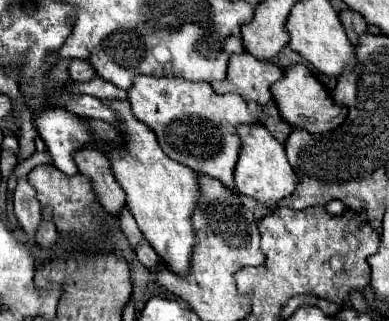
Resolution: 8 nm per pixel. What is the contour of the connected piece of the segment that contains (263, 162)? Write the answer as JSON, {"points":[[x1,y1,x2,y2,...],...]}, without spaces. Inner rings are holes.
{"points":[[262,123,240,125,236,129,236,133,240,135,240,141,242,141,240,159,236,161,236,169,234,169,236,189,242,195,254,197,256,201,266,203,266,205,274,205,280,199,292,195,298,179,296,179,294,171,292,171,292,167,290,167,290,163,286,159,284,145,280,145]]}

